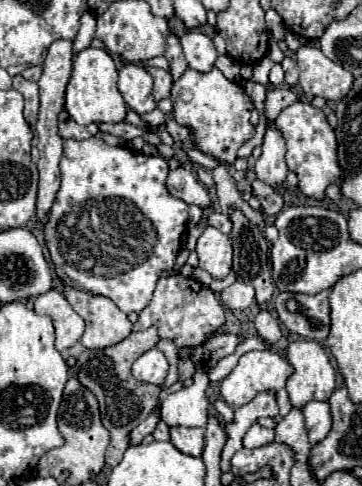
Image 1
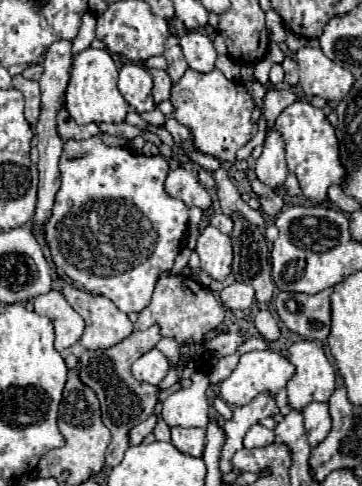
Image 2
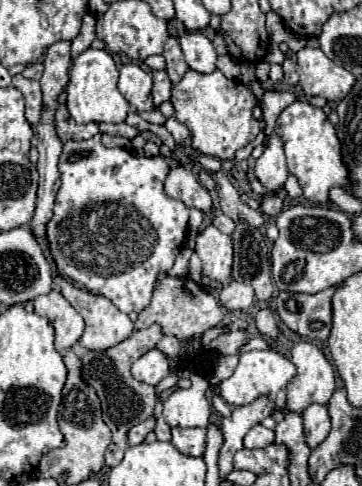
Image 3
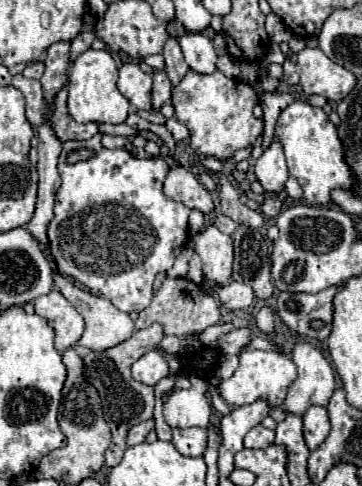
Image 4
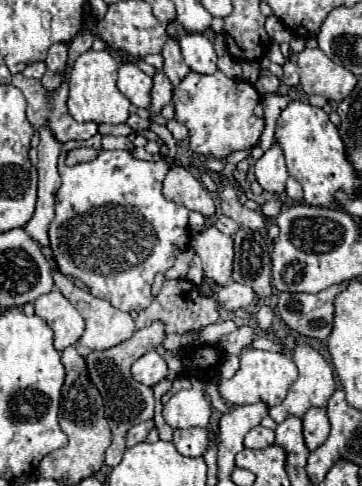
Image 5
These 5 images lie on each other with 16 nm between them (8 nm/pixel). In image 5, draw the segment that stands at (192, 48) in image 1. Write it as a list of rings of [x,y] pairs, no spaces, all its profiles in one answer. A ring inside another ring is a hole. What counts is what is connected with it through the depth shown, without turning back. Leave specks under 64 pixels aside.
[[[184,34],[180,40],[180,50],[184,62],[192,72],[198,74],[214,74],[216,68],[216,52],[212,42],[202,34]]]

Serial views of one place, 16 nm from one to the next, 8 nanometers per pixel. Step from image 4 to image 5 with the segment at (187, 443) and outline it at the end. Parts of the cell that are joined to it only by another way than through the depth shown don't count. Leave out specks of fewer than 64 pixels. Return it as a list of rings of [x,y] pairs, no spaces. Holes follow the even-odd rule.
[[[206,428],[174,430],[174,446],[182,456],[202,456],[208,448],[208,430]]]

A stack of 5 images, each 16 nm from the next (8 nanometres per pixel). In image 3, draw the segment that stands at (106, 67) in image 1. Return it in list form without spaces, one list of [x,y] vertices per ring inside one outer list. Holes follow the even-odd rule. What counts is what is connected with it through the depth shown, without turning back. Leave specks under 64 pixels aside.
[[[88,48],[82,52],[70,66],[70,80],[68,80],[68,112],[78,124],[88,124],[88,122],[110,122],[110,124],[120,124],[126,120],[130,104],[128,100],[118,92],[116,82],[118,82],[118,68],[116,62],[112,60],[108,50],[94,50]]]

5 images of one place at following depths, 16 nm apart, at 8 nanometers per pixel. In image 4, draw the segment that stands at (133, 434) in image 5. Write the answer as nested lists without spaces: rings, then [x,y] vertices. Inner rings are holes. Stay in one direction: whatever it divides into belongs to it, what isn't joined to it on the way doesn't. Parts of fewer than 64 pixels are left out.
[[[146,420],[146,422],[140,422],[140,424],[132,426],[130,432],[128,432],[128,440],[126,440],[128,446],[136,446],[136,444],[144,442],[152,428],[154,428],[154,420]]]

